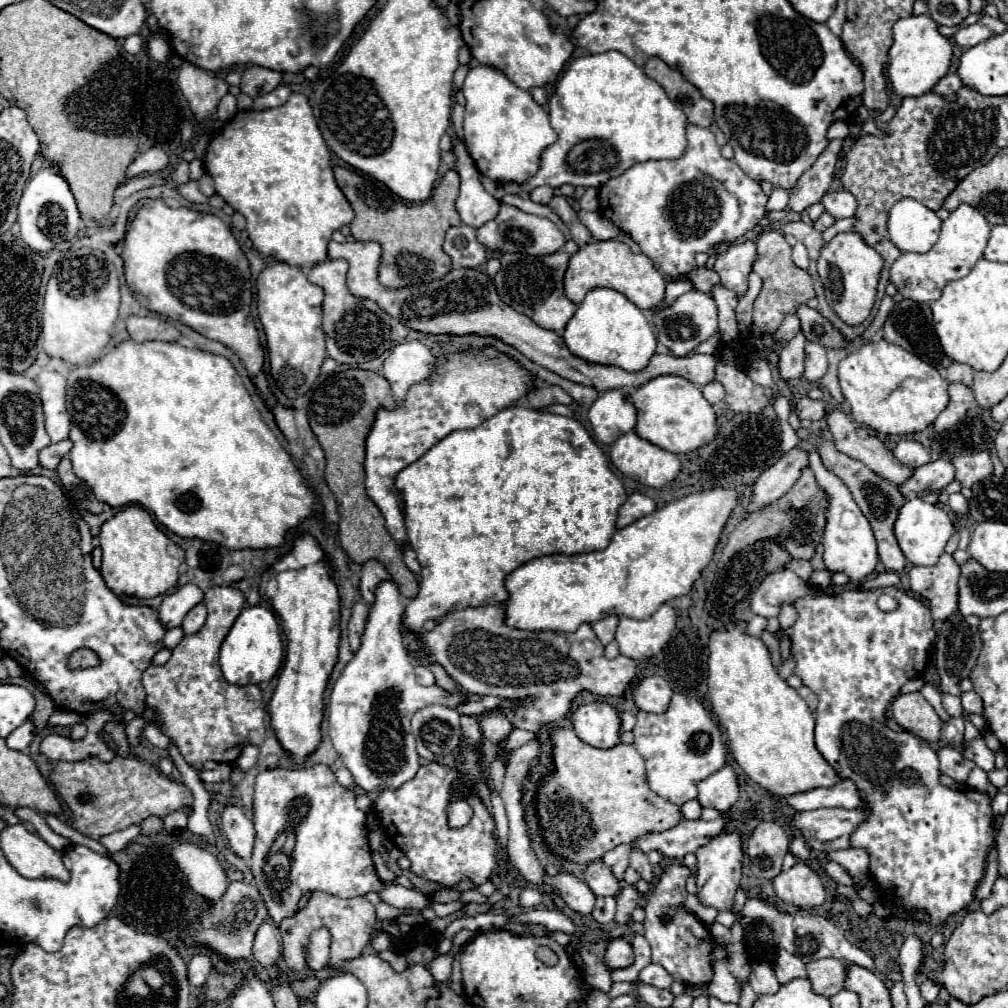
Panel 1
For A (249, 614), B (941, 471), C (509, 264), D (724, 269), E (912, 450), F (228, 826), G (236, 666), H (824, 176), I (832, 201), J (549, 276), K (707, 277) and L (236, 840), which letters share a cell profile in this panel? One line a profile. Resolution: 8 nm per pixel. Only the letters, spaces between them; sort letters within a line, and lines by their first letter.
A G
B
C J
D
E
F L
H
I
K

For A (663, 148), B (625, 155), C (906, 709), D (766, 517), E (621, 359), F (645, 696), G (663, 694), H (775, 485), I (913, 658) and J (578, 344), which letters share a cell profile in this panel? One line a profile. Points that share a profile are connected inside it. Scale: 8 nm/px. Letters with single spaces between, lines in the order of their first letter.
A B
C
D
E J
F G
H
I

